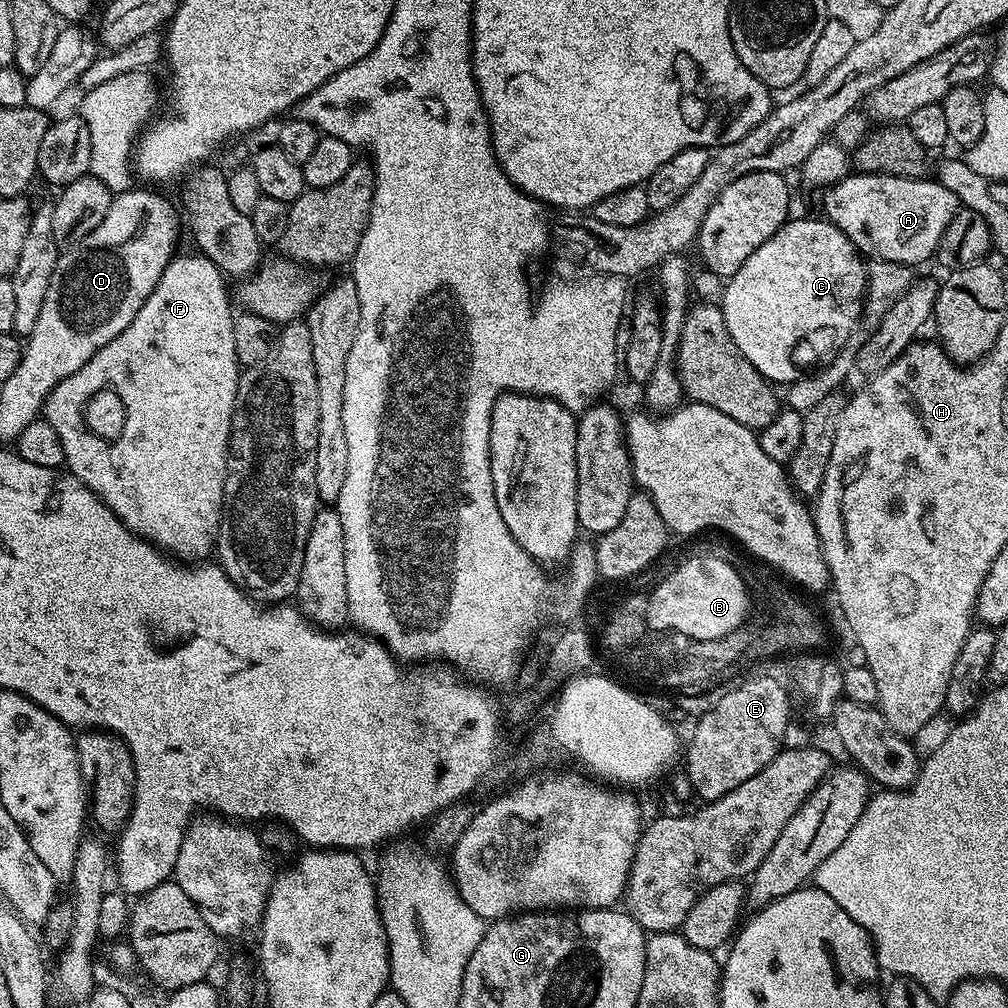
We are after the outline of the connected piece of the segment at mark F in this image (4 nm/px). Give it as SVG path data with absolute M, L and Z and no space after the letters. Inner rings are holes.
M199 254L173 256L166 270L162 270L162 278L158 278L158 286L154 286L142 310L134 314L134 322L130 322L130 326L126 326L126 330L122 330L118 338L106 342L106 346L102 346L102 350L98 350L98 354L94 354L94 358L90 358L90 362L82 366L82 370L74 370L70 378L62 378L62 382L58 382L58 386L50 390L46 401L46 418L50 426L54 426L58 438L62 438L67 471L77 476L103 504L110 506L110 510L114 510L117 518L136 536L155 544L181 562L200 562L213 555L220 519L224 513L228 439L232 433L234 402L242 371L242 365L234 354L234 311L232 312L232 304L228 301L228 288L224 283L224 273L217 264L210 262L210 258Z

